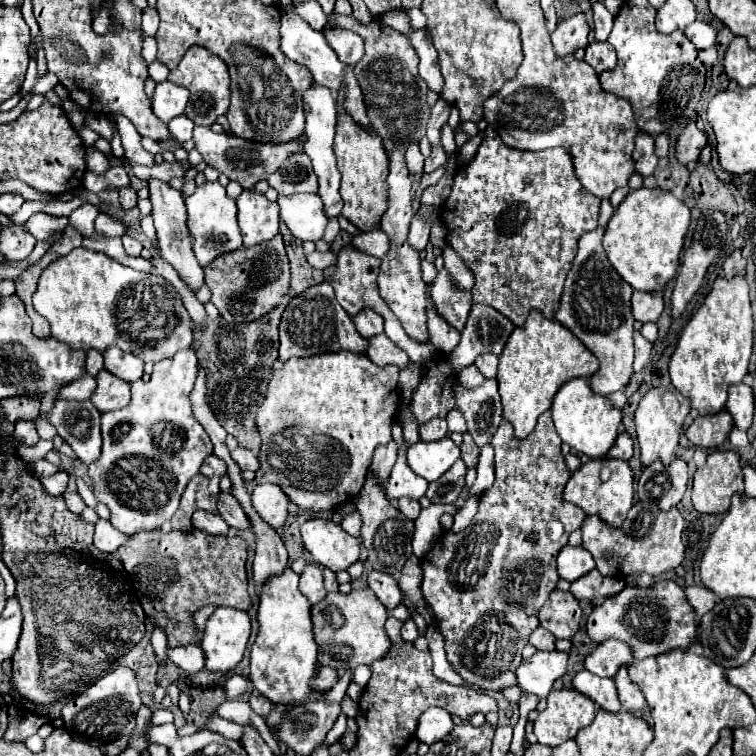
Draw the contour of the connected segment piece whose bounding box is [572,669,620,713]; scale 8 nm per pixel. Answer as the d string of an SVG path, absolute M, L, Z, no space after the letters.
M582 669L572 679L572 685L576 691L588 695L602 709L612 711L612 713L620 711L620 699L618 699L616 683L612 677L598 677L598 675L592 675L590 671Z

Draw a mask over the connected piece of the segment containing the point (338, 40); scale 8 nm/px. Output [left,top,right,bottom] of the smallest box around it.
[324,27,364,65]

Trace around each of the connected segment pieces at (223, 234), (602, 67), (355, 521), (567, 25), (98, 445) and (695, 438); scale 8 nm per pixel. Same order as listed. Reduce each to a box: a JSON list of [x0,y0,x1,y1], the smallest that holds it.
[[186,181,244,267],[584,41,616,75],[342,513,360,537],[552,13,588,57],[48,399,102,465],[686,411,734,449]]

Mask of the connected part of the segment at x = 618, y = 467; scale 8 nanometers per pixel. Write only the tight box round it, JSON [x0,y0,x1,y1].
[564,459,634,527]

